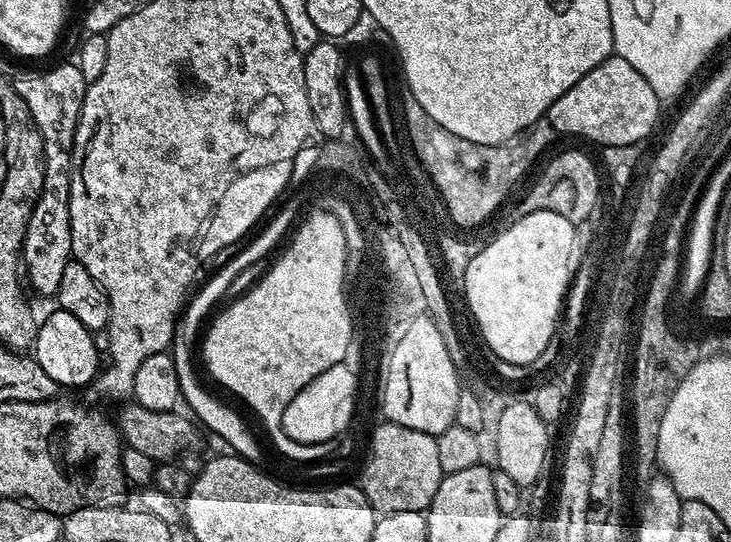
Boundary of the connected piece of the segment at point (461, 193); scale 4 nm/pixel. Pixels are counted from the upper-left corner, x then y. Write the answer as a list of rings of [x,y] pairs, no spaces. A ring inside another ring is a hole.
[[[415,102],[405,106],[404,124],[408,127],[408,144],[432,181],[435,195],[444,199],[442,207],[449,221],[460,228],[472,228],[490,219],[507,198],[508,191],[527,174],[528,167],[547,150],[554,137],[552,125],[543,119],[507,144],[470,142],[438,126],[438,122]]]

